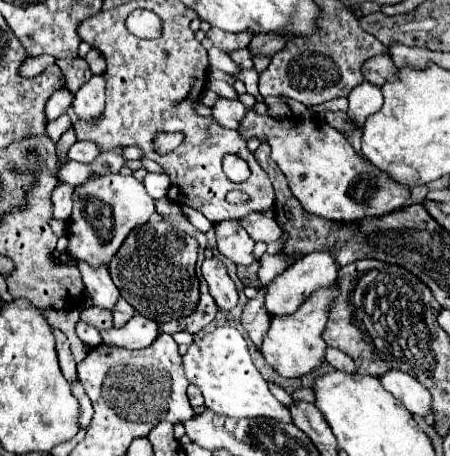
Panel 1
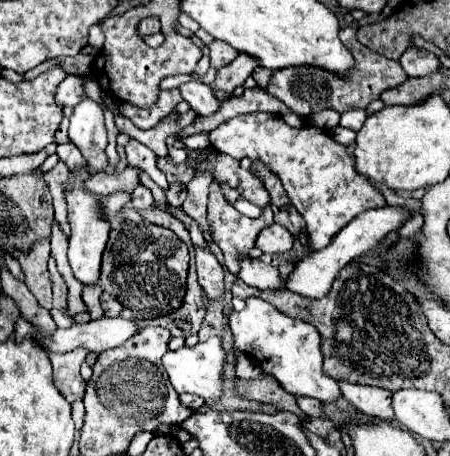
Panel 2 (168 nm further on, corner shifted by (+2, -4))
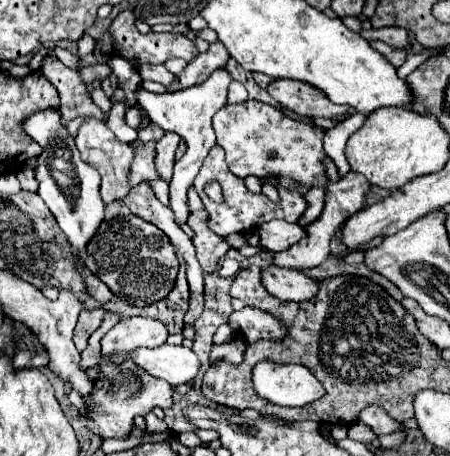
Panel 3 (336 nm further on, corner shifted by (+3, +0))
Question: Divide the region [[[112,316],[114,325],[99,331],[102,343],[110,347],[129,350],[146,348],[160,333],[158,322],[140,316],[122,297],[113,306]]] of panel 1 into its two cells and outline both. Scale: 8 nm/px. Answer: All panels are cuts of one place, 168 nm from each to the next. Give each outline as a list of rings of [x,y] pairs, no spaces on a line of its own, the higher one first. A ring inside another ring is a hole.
[[[120,297],[117,299],[116,305],[113,306],[112,316],[114,325],[116,325],[116,327],[125,325],[126,321],[131,320],[135,314],[136,310],[134,310],[125,299]]]
[[[138,313],[133,315],[131,320],[126,321],[125,325],[120,327],[113,325],[109,329],[99,331],[103,344],[129,350],[146,348],[155,341],[158,333],[160,333],[158,322],[140,316]]]

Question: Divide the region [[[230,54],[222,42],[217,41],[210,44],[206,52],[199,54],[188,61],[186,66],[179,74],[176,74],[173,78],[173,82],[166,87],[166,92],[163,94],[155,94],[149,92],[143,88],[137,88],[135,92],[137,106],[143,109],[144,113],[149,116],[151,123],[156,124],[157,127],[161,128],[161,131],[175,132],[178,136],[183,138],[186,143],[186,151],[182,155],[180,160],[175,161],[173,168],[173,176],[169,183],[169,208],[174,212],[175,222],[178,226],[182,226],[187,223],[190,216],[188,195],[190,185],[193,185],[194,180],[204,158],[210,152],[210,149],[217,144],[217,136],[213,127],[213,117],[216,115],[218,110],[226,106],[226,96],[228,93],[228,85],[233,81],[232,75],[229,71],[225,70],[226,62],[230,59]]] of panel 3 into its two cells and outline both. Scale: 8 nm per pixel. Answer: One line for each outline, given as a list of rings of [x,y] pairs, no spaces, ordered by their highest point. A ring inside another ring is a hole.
[[[217,41],[210,44],[206,52],[198,53],[193,60],[188,61],[188,66],[174,76],[173,82],[166,87],[167,92],[179,92],[190,86],[204,83],[212,72],[225,68],[230,57],[222,42]]]
[[[225,68],[217,69],[210,74],[204,83],[190,86],[179,92],[155,94],[143,88],[137,88],[135,92],[137,106],[143,109],[149,116],[151,123],[161,128],[161,131],[175,132],[186,143],[186,151],[180,160],[175,161],[173,176],[169,183],[169,208],[174,212],[175,222],[178,226],[187,223],[190,216],[188,195],[190,185],[194,180],[204,158],[210,149],[217,144],[217,136],[213,127],[213,117],[218,110],[226,106],[228,85],[233,81],[232,75]]]

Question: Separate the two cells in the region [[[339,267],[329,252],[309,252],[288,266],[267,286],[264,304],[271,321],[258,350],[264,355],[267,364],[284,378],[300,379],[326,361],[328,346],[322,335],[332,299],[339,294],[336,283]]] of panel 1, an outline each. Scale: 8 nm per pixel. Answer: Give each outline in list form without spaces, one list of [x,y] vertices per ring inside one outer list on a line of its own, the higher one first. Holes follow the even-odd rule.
[[[314,251],[305,254],[294,264],[288,266],[282,274],[277,275],[267,286],[264,304],[268,314],[281,316],[297,312],[313,293],[322,288],[332,287],[332,284],[336,283],[339,267],[340,265],[329,252]]]
[[[337,283],[332,287],[322,288],[315,292],[301,305],[297,312],[289,315],[270,316],[269,329],[263,336],[259,352],[284,378],[300,379],[314,370],[317,370],[326,361],[326,346],[322,335],[327,325],[330,304],[339,294]]]

